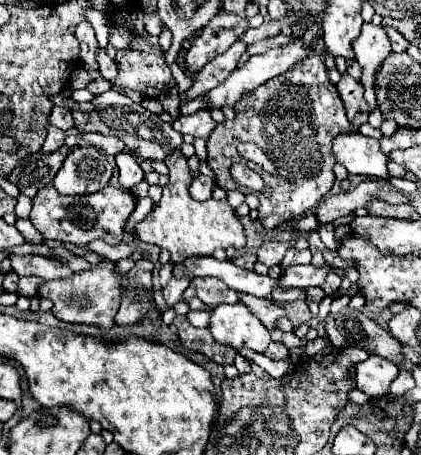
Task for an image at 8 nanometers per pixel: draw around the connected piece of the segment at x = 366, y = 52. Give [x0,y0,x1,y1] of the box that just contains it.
[352,24,392,110]

